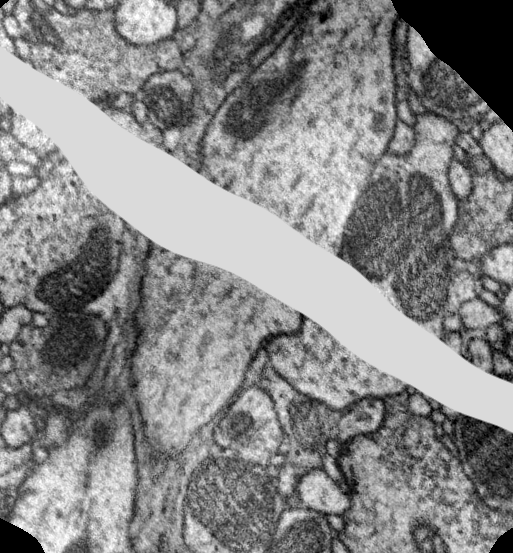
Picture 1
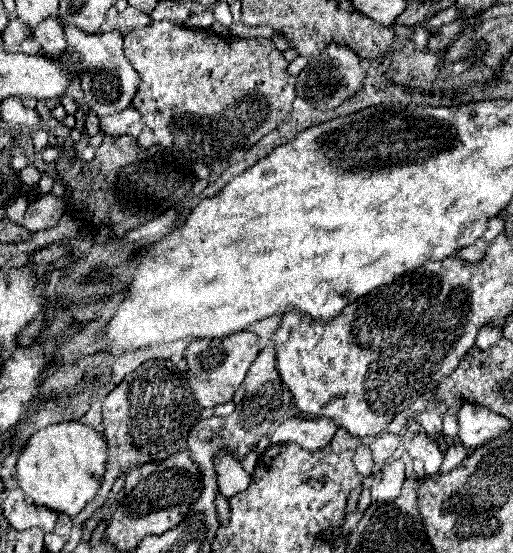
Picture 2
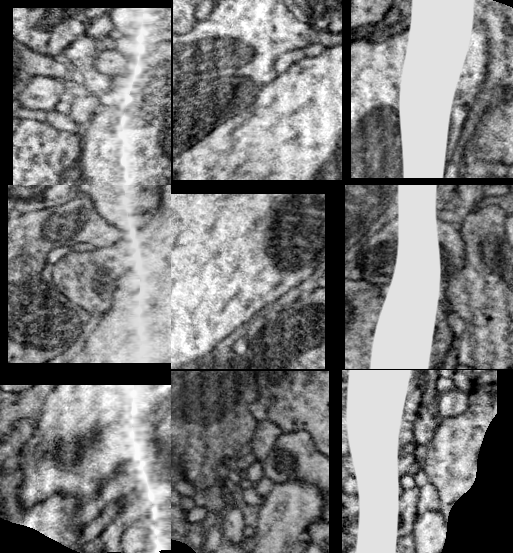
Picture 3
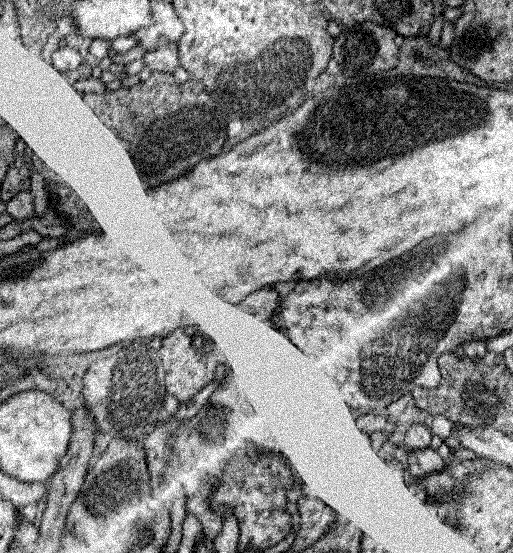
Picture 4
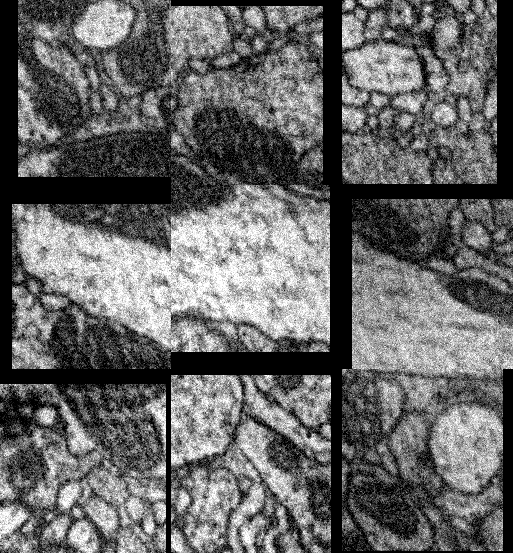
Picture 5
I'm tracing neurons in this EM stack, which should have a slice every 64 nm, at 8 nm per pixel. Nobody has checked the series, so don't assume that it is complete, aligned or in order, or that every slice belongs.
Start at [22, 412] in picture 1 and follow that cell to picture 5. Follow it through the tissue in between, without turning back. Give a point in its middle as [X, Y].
[475, 236]

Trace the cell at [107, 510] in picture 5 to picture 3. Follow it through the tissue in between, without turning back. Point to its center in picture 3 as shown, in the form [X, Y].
[109, 63]

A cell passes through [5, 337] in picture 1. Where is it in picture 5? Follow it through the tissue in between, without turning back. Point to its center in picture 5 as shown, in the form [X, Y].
[349, 119]

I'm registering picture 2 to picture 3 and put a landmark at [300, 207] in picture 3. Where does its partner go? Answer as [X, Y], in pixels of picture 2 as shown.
[359, 166]

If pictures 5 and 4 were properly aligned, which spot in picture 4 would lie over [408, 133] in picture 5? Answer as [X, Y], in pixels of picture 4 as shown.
[106, 77]

